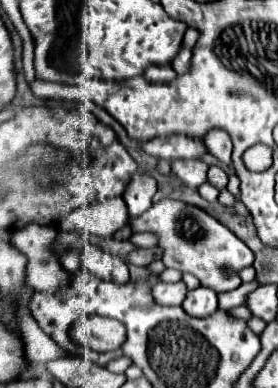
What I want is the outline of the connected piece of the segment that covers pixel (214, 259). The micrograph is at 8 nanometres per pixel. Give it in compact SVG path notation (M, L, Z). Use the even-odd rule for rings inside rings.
M161 200L153 204L137 220L129 220L133 232L153 232L159 236L159 246L165 248L163 264L167 268L177 268L181 272L191 272L201 280L201 286L219 292L229 292L241 286L239 270L253 264L253 252L219 220L209 216L205 210L193 206L189 208L181 200ZM191 212L191 214L189 214ZM229 270L229 274L227 274Z

